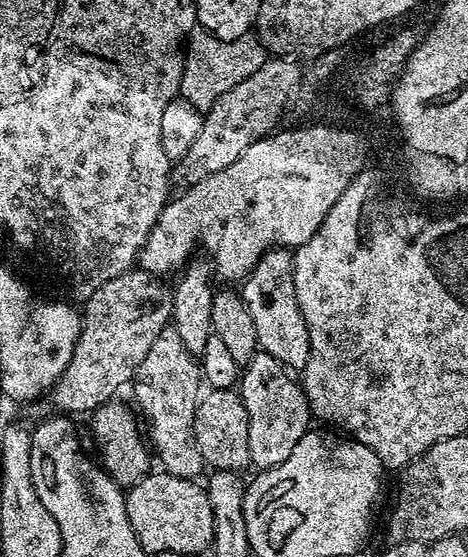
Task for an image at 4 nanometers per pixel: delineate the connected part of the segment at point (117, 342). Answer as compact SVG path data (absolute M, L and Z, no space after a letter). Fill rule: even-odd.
M131 268L85 295L86 307L80 310L82 330L74 341L72 360L68 360L68 368L48 394L58 409L55 411L66 416L89 415L111 401L121 386L133 383L136 368L140 368L148 348L152 348L152 340L170 322L172 290L162 282L165 281L146 270Z

